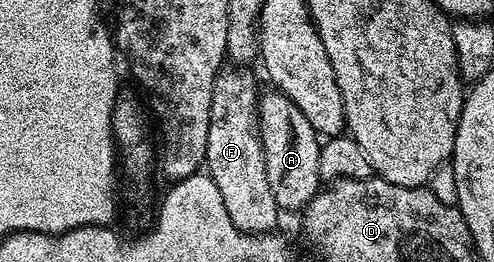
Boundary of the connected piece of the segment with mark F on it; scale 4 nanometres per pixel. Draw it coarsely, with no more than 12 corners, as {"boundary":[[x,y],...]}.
{"boundary":[[215,78],[205,169],[250,235],[281,218],[265,172],[259,88]]}

